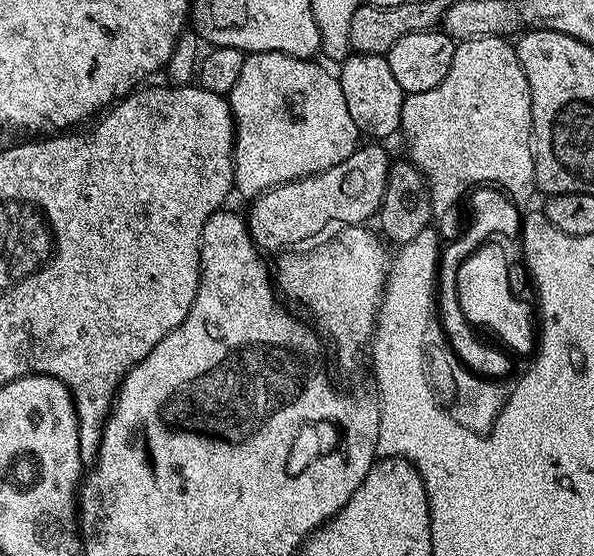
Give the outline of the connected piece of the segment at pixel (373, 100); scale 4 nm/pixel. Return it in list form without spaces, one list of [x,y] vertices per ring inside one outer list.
[[[349,53],[338,66],[338,77],[342,84],[342,96],[346,96],[346,108],[350,108],[350,116],[354,116],[354,124],[361,135],[372,140],[384,140],[392,133],[400,130],[402,104],[406,97],[398,80],[394,80],[394,72],[390,72],[390,64],[383,54]]]

